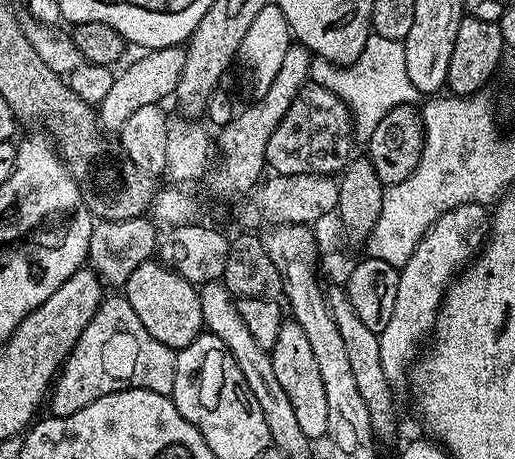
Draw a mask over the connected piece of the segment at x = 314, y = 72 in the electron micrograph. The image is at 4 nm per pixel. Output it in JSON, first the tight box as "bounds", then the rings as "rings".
{"bounds":[310,34,420,142],"rings":[[[374,34],[368,36],[365,50],[353,64],[336,65],[319,57],[312,57],[310,76],[312,83],[337,94],[346,103],[352,115],[354,137],[361,142],[372,136],[378,123],[391,110],[399,105],[416,103],[420,97],[420,92],[409,79],[402,41]]]}

